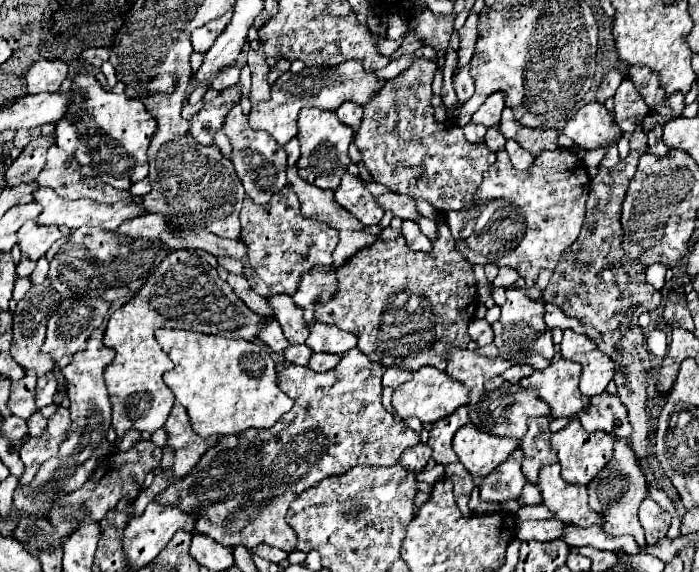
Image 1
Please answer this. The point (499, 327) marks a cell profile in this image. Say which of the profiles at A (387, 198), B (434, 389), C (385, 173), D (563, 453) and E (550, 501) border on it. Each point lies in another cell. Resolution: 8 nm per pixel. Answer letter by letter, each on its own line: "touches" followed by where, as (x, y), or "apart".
A: apart
B: apart
C: apart
D: apart
E: apart

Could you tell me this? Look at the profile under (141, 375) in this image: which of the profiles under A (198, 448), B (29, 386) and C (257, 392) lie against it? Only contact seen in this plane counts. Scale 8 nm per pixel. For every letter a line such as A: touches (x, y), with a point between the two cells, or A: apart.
A: touches (168, 416)
B: apart
C: touches (173, 361)

